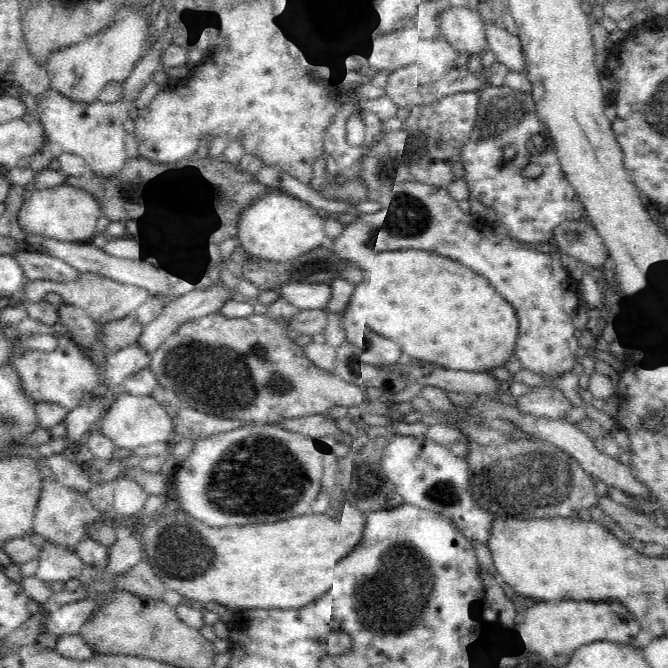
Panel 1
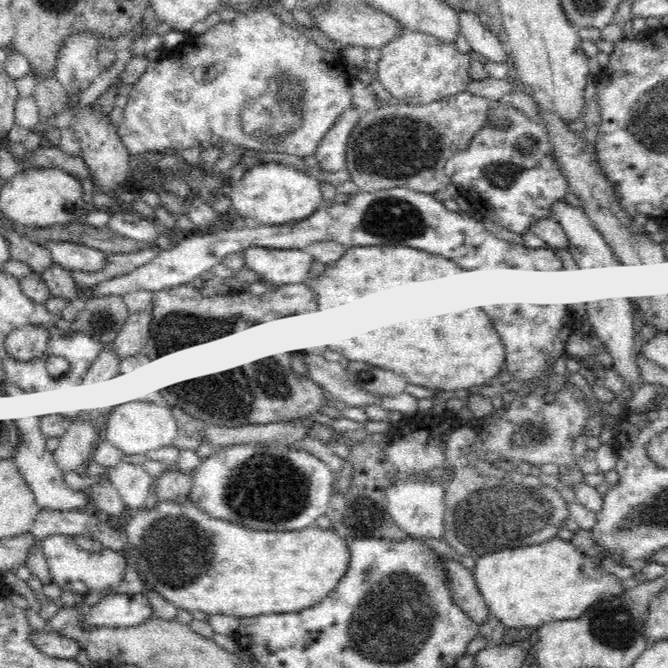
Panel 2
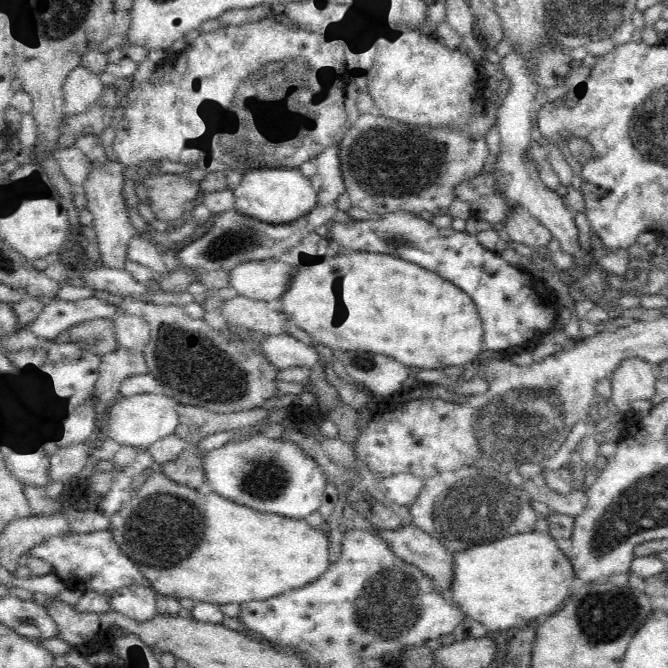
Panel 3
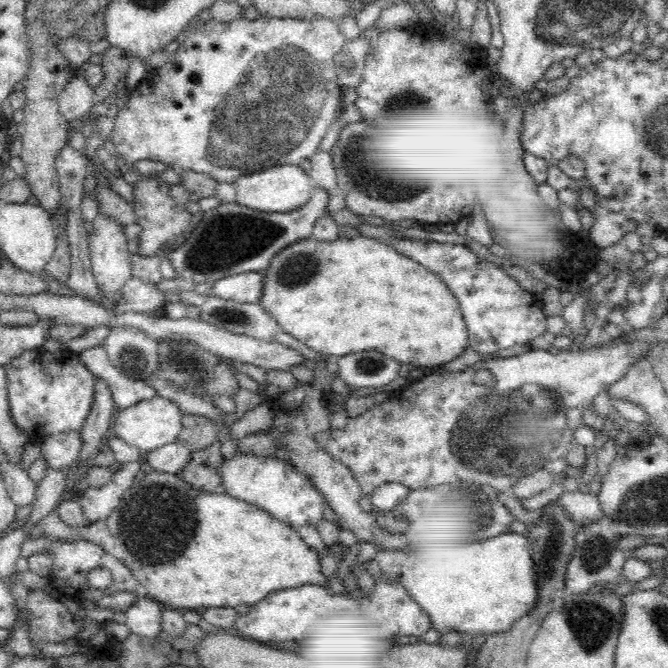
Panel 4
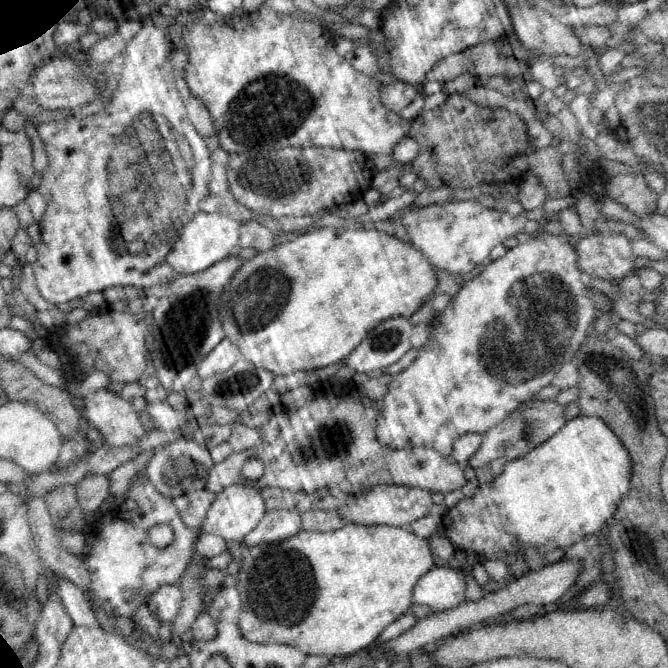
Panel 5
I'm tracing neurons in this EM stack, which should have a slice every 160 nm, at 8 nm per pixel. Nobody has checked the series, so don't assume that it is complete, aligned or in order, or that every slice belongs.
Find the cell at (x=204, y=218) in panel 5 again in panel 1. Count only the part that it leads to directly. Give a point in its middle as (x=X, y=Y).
(x=278, y=226)

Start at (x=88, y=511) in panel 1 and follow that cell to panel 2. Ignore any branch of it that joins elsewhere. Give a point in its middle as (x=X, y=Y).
(x=35, y=463)

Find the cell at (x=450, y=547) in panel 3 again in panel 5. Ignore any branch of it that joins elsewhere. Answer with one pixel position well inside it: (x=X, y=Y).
(x=519, y=435)

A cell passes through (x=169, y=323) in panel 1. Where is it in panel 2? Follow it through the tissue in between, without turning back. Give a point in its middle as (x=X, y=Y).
(x=132, y=339)

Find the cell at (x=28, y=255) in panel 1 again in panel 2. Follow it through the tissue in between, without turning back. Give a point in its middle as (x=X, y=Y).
(x=72, y=256)

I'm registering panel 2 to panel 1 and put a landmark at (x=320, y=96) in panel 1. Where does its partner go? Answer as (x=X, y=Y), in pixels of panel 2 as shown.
(x=320, y=77)

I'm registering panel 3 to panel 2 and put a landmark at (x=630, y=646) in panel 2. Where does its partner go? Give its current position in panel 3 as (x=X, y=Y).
(x=629, y=641)

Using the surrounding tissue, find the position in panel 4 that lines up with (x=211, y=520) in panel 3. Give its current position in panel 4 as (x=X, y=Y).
(x=211, y=520)

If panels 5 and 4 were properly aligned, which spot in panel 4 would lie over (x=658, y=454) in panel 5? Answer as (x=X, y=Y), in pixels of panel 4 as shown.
(x=540, y=611)

